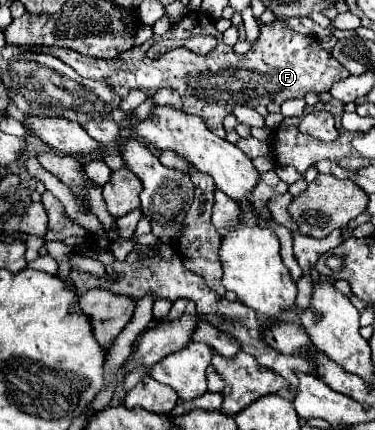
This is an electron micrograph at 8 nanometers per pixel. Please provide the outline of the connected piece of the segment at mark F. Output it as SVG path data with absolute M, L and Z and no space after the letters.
M283 20L265 24L261 28L257 46L245 56L235 54L233 48L221 40L221 34L217 30L207 30L205 34L211 34L219 40L215 50L207 56L199 56L179 48L171 50L159 60L149 60L145 56L145 46L123 52L121 60L97 60L91 56L81 56L67 48L39 48L39 52L53 52L53 56L69 64L83 78L107 80L107 84L111 84L111 88L115 88L121 98L125 98L129 90L143 90L151 98L159 88L173 88L183 100L183 112L203 118L207 128L221 138L225 138L223 118L231 114L231 110L239 104L255 108L259 104L267 106L271 102L281 104L287 98L305 98L307 92L331 90L337 80L347 76L347 70L343 70L313 36L293 32Z

